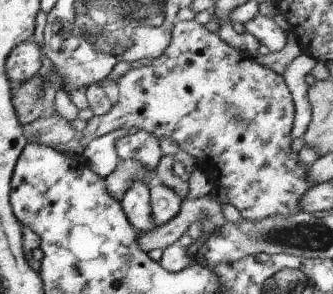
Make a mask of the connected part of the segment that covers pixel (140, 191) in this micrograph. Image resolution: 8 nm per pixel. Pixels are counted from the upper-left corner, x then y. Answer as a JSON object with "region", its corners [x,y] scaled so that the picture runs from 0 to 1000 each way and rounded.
{"region":[[[402,616],[372,656],[363,697],[387,759],[411,782],[438,793],[465,779],[450,704],[450,636],[426,616]]]}

